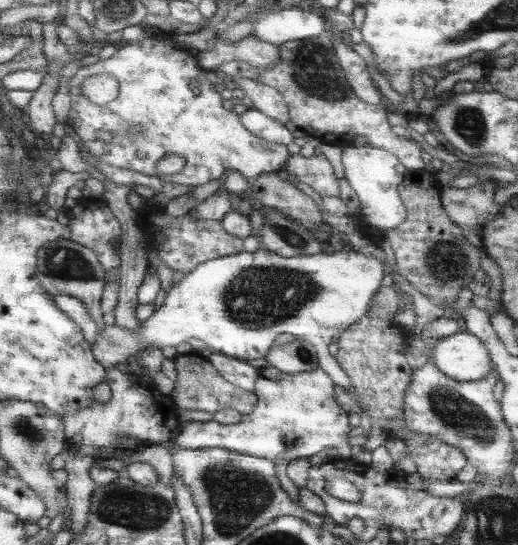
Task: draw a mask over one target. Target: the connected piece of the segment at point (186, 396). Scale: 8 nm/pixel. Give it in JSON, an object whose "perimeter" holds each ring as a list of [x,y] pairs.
{"perimeter":[[[179,354],[173,362],[175,362],[175,370],[177,370],[177,384],[171,394],[175,396],[175,402],[177,402],[179,410],[183,412],[183,416],[189,410],[205,410],[215,416],[223,408],[235,408],[241,414],[249,414],[257,408],[259,396],[255,392],[243,390],[243,388],[227,382],[221,376],[221,372],[211,364],[209,358],[201,358],[199,354]]]}

